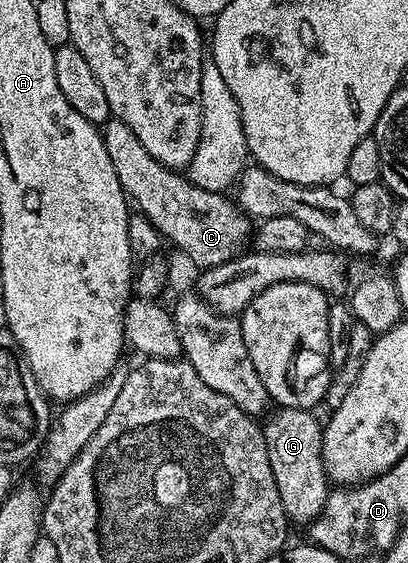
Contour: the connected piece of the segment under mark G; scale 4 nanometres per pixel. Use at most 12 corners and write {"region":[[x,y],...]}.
{"region":[[280,408],[263,423],[289,523],[311,524],[330,483],[321,419]]}

